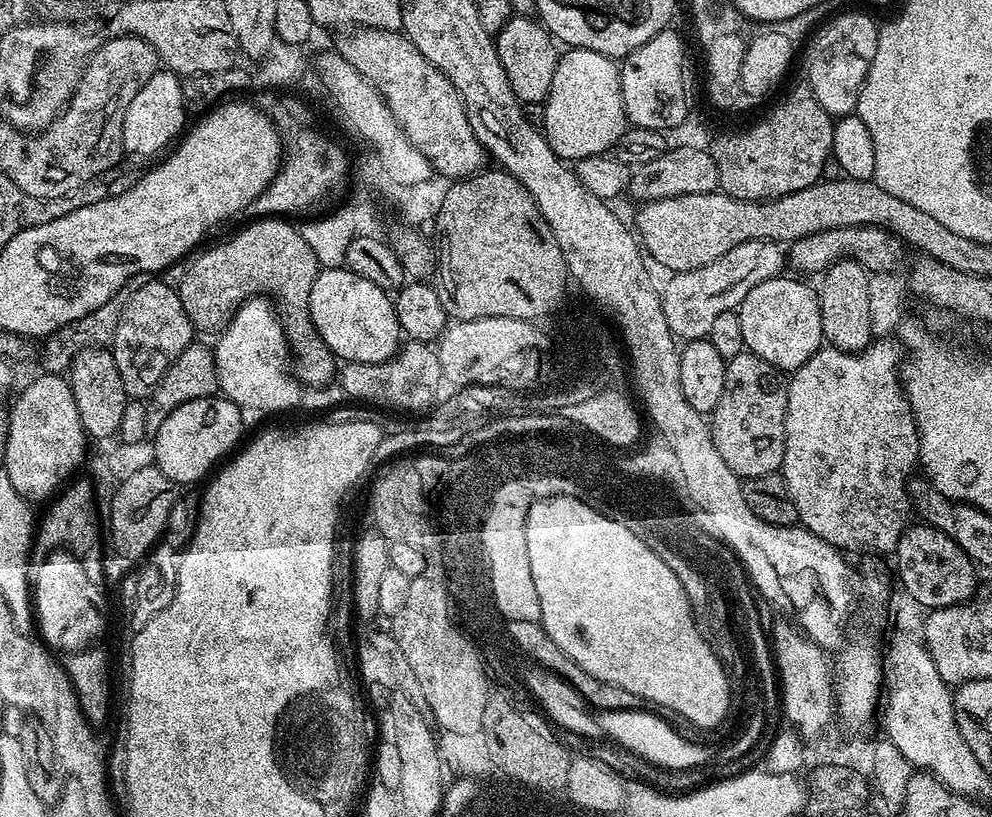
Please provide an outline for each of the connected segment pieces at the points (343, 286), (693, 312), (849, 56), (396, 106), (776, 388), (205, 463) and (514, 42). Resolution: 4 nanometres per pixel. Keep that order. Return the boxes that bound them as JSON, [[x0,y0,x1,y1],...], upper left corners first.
[[310,266,402,362],[660,240,786,341],[804,12,879,118],[334,26,486,178],[710,350,788,478],[154,394,244,486],[494,15,558,105]]

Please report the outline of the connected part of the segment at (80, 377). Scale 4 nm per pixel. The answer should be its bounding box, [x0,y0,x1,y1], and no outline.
[66,347,130,441]

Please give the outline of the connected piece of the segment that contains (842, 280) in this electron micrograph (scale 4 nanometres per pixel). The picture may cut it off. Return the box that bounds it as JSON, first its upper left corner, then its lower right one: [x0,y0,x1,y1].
[816,259,874,352]

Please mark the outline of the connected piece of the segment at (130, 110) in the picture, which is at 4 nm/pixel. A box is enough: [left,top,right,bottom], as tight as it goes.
[122,70,186,158]

